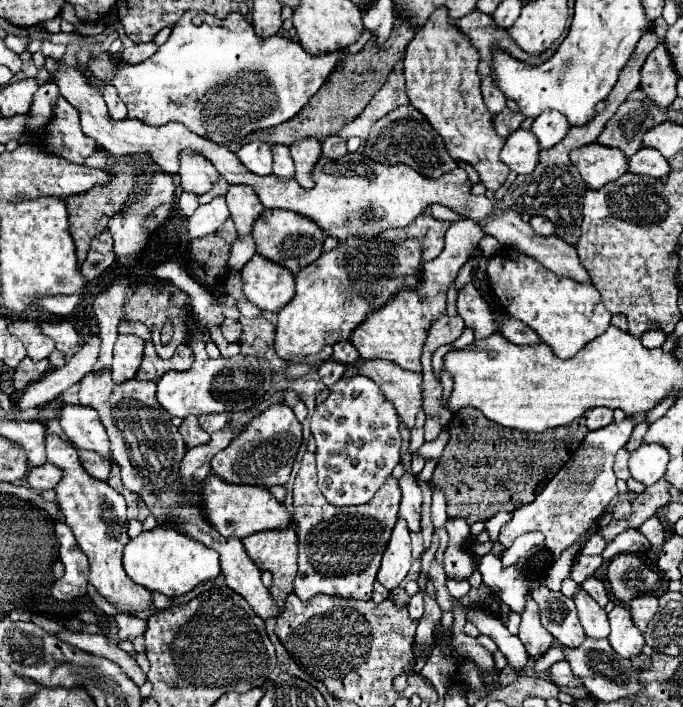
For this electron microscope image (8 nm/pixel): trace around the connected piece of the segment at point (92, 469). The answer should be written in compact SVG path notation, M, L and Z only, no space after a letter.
M79 450L79 460L85 466L85 470L97 478L97 480L107 480L111 474L111 460L105 460L101 456L97 456L97 452L89 452L89 450Z

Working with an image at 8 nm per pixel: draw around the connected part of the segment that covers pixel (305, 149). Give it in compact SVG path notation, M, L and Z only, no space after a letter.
M305 138L291 146L291 158L295 162L295 180L301 186L309 186L309 188L313 186L311 168L319 156L321 156L321 142L315 138Z

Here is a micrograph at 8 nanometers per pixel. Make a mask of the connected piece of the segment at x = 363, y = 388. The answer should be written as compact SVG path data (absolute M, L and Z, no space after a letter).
M341 378L329 388L329 398L311 416L317 440L317 474L323 496L335 506L367 504L399 464L399 416L379 386L365 378Z

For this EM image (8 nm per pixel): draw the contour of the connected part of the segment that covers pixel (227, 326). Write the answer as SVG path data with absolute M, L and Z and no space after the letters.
M223 320L221 324L221 332L223 332L223 338L227 342L241 342L241 336L243 336L243 326L237 322L237 320Z

